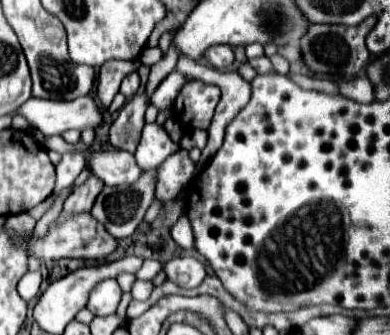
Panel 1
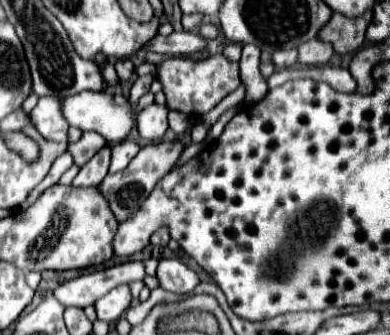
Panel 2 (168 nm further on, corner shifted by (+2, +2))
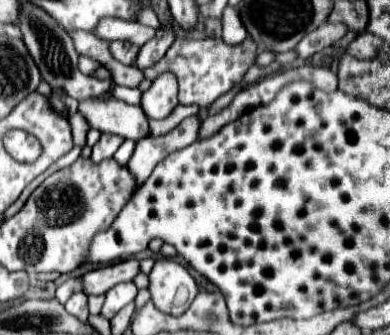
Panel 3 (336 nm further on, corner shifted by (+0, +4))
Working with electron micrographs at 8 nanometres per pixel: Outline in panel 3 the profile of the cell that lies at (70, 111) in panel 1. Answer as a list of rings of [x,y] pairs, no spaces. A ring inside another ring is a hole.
[[[110,96],[108,100],[80,100],[78,114],[82,114],[90,128],[104,134],[118,134],[134,142],[142,140],[148,134],[148,118],[142,114],[142,108],[126,104],[114,96]]]

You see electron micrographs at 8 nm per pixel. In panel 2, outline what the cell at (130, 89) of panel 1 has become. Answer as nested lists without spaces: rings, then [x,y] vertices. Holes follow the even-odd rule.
[[[118,60],[116,62],[116,72],[118,72],[118,78],[120,80],[130,80],[130,76],[134,74],[134,64],[132,60]]]

